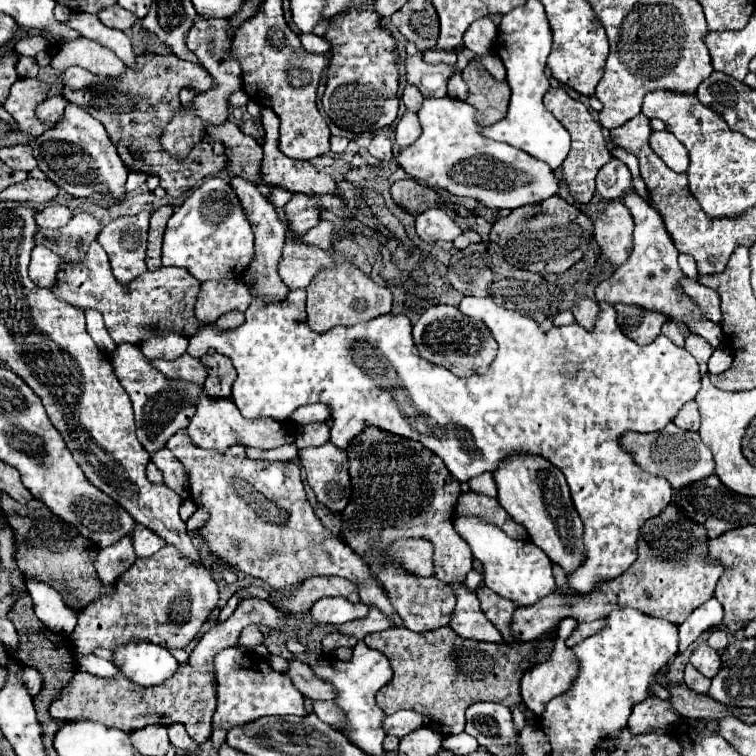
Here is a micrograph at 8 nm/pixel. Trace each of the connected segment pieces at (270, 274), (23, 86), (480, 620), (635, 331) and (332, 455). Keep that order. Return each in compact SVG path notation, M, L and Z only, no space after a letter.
M232 176L230 180L234 192L238 194L240 202L242 202L242 208L246 210L246 216L248 220L254 224L254 236L256 236L256 258L254 262L250 264L250 270L254 272L254 280L252 280L252 294L260 292L268 298L276 298L276 300L284 300L286 294L288 294L288 288L286 284L282 284L278 272L276 272L276 264L282 256L282 248L284 248L284 232L286 232L286 226L282 224L282 220L278 218L278 212L274 212L276 208L272 206L272 202L268 202L268 198L264 198L258 188L250 182L250 180L244 180L242 176Z
M20 78L12 85L10 96L3 106L18 122L20 130L32 136L40 136L52 126L52 124L40 124L34 114L34 108L46 98L48 98L46 82L40 82L38 78Z
M452 584L456 592L456 608L450 614L450 628L458 632L462 638L474 638L482 642L502 644L500 632L486 620L484 612L480 610L480 602L474 592L466 590L464 584Z
M616 304L614 308L618 312L620 330L638 344L650 344L660 334L662 324L666 322L666 316L656 314L656 312L648 312L640 306Z
M332 442L300 450L300 464L306 472L308 486L320 504L330 512L340 512L350 498L350 476L346 458Z

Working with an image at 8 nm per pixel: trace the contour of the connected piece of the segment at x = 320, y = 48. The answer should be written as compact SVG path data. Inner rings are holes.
M300 34L300 40L302 40L304 48L314 54L330 54L330 50L332 50L332 42L328 38L322 38L316 34Z

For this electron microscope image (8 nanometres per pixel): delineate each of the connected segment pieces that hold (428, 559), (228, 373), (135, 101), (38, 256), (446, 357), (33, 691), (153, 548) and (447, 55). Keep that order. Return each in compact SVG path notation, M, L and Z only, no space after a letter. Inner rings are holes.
M400 540L392 546L392 554L402 560L408 572L418 576L434 574L434 546L430 540Z
M218 352L204 354L198 360L208 370L208 376L206 376L206 382L204 382L204 388L206 388L208 396L216 396L216 398L230 396L232 382L236 380L236 370L232 366L232 360L228 356L218 354Z
M146 54L136 58L136 66L128 68L124 76L120 78L98 78L98 82L80 92L70 92L68 88L62 90L66 100L80 104L88 112L98 118L112 144L118 148L118 154L122 162L128 166L128 170L142 170L148 174L154 174L160 178L160 186L170 194L170 196L180 196L194 188L202 178L218 174L226 168L226 156L216 156L212 152L212 144L208 140L198 142L188 156L176 158L174 154L162 150L160 134L170 124L170 120L178 114L180 110L180 100L178 92L184 86L194 86L198 90L210 90L214 86L212 76L208 74L202 64L192 64L186 60L176 58L174 54L170 56L156 56L156 54Z
M36 246L32 250L32 260L30 260L28 274L30 274L34 284L52 288L58 280L60 266L62 266L62 258L58 254L54 254L52 250L48 250L44 246Z
M446 304L430 306L428 310L424 310L424 314L414 324L412 334L422 358L438 366L444 366L452 374L462 378L472 374L482 374L488 368L488 364L494 360L498 348L496 340L490 336L488 328L480 320L472 320L464 316L458 308Z
M22 668L22 670L18 672L18 676L20 676L22 684L26 686L26 690L30 692L30 696L36 696L36 694L40 692L40 688L42 688L42 678L40 678L40 674L38 674L34 668Z
M136 526L136 530L132 532L132 544L134 544L136 556L152 556L166 542L162 538L158 538L152 530L148 530L144 526Z
M426 50L424 52L424 60L430 60L434 64L438 62L448 62L448 64L454 64L456 62L456 54L454 52L444 52L444 50Z

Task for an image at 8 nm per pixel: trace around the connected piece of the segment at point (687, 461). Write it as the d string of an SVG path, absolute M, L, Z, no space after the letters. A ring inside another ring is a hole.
M674 424L666 426L662 432L652 432L652 434L638 434L638 432L624 432L620 436L620 446L634 458L634 462L654 474L662 476L670 482L674 490L684 488L686 484L698 482L714 474L714 458L710 448L700 440L698 432L686 432L680 428L674 428Z

